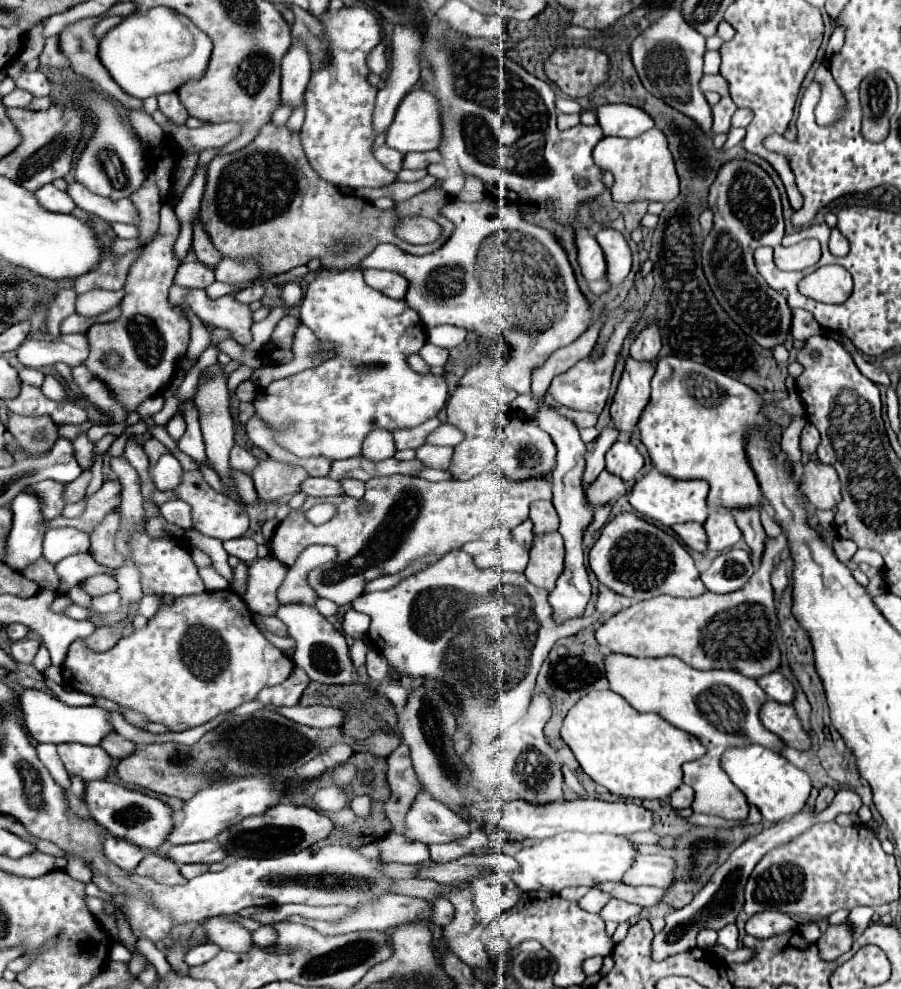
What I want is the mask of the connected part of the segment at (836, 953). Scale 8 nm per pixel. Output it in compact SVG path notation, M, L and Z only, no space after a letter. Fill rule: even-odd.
M848 921L838 923L838 925L830 925L826 929L826 933L816 941L820 955L826 961L832 961L832 959L840 957L842 953L846 953L852 947L852 943L854 943L854 933L850 933ZM826 949L828 949L828 953L826 953Z

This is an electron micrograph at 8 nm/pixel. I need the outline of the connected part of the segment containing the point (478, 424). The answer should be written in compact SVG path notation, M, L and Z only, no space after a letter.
M458 387L446 405L448 423L464 433L464 441L454 447L452 473L456 479L472 479L480 473L504 473L510 479L526 481L526 477L550 477L556 465L556 447L548 433L524 419L510 425L510 437L498 423L498 401L474 387Z

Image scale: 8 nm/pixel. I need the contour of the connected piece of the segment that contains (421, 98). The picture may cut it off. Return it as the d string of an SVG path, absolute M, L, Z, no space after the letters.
M416 89L406 93L406 97L400 101L400 107L396 111L396 117L386 133L386 145L400 153L412 153L412 151L432 151L440 145L442 137L442 125L440 125L440 105L436 97L428 91Z

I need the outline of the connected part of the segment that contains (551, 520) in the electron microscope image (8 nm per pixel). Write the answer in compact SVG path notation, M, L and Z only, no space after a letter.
M534 501L530 505L530 519L534 523L534 535L558 531L558 515L552 501Z

